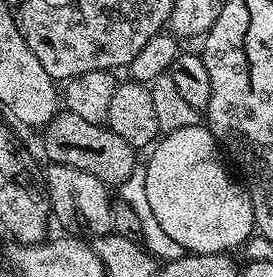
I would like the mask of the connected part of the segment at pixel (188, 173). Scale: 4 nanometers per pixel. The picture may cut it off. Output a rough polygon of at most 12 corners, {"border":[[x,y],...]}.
{"border":[[209,127],[165,133],[144,164],[160,230],[190,254],[252,236],[245,187]]}

